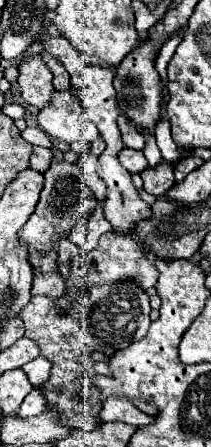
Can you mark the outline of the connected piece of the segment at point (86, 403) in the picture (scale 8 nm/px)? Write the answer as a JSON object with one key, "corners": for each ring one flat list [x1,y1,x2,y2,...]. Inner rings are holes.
{"corners":[[120,281,120,285,102,285,98,287,98,301,94,307,90,307,90,319,80,313,78,309,68,309,60,313,60,309,56,309,56,299,50,299,46,295,34,295,28,305,20,311,20,317,26,325,26,333,24,337,32,339,38,347,40,353,52,363,52,375,50,379,40,387,40,391,46,395,48,399,48,411,58,411,62,415,62,421,68,423,70,427,78,427,84,431,90,431,94,427,100,425,100,411,102,411,102,401,100,401,100,389,94,389,92,385,92,375,98,375,94,371,94,359,92,353,102,351,102,347,114,347,114,349,124,349,128,345,132,345,132,341,140,341,140,337,146,335,148,327,150,327,150,303,148,303,148,295,144,289,140,289,140,285,132,285,132,281]]}

